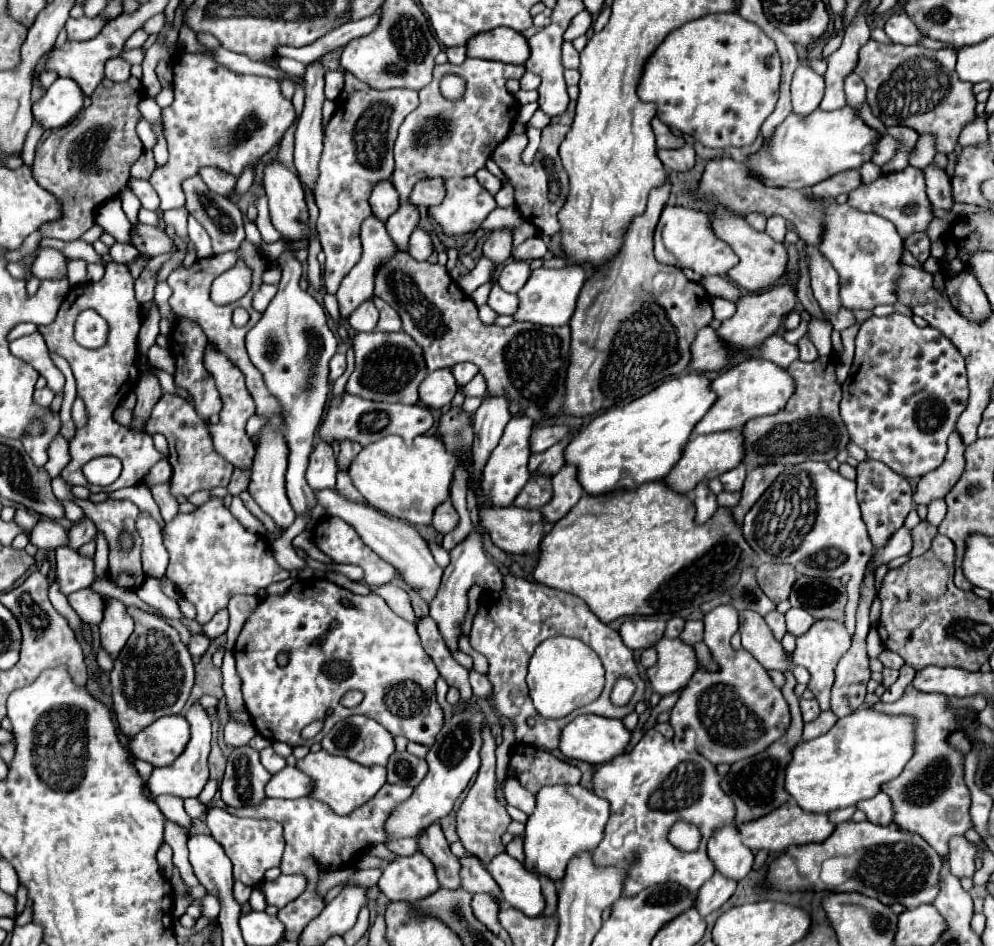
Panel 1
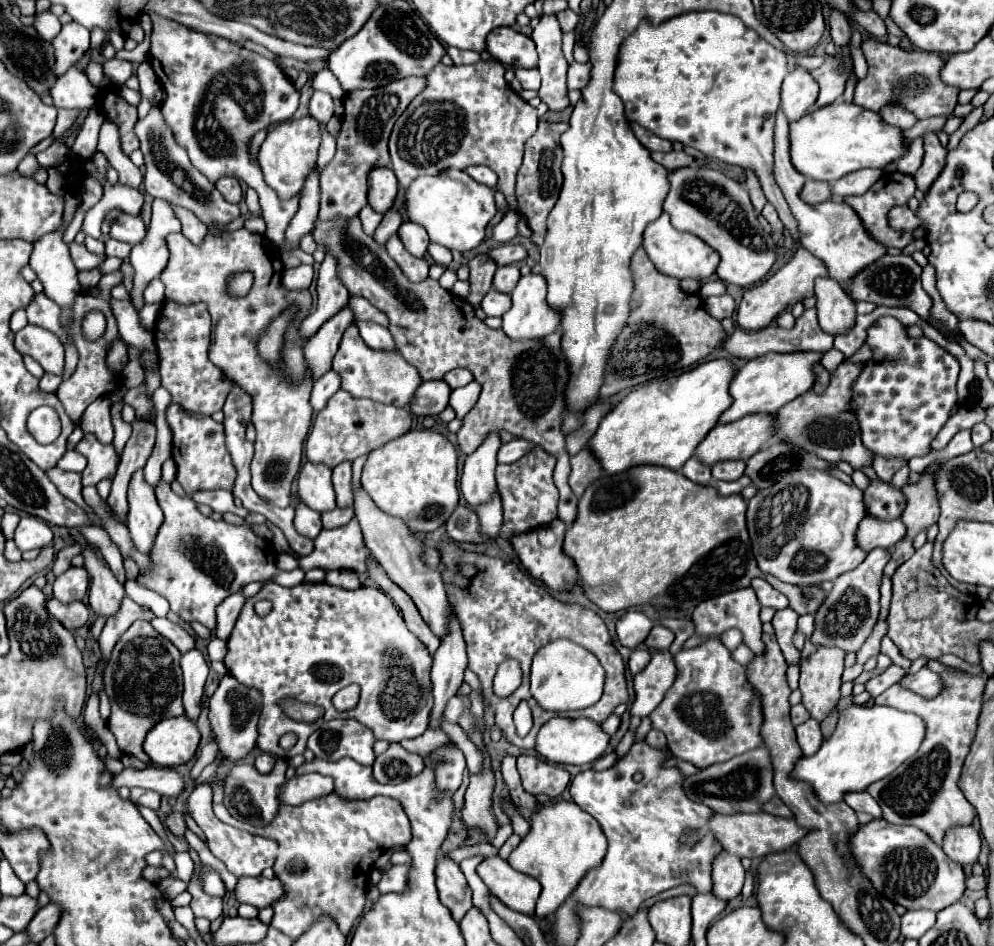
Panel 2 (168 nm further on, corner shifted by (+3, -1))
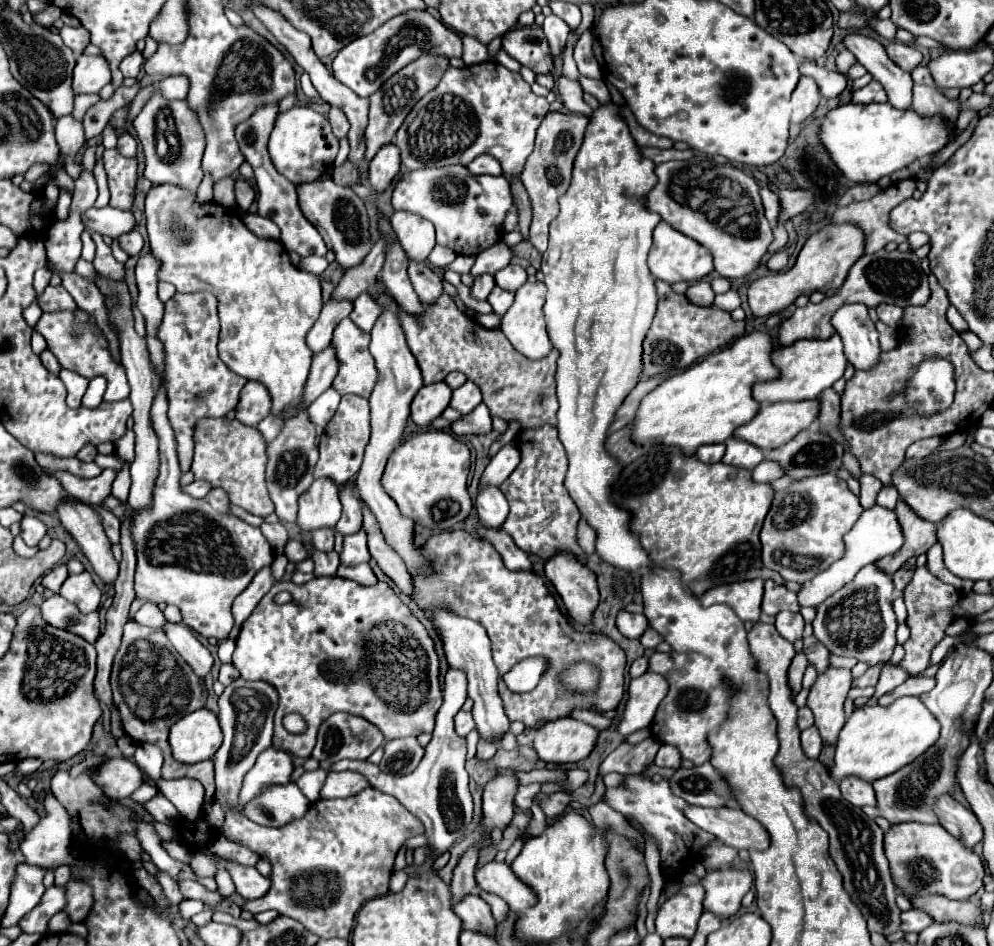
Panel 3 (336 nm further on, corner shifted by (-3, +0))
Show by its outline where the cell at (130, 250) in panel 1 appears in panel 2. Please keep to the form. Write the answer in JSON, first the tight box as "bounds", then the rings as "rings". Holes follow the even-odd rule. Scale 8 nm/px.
{"bounds":[106,239,130,259],"rings":[[[108,239],[106,241],[106,255],[108,257],[118,257],[118,259],[126,259],[130,255],[130,245],[116,241],[116,239]]]}

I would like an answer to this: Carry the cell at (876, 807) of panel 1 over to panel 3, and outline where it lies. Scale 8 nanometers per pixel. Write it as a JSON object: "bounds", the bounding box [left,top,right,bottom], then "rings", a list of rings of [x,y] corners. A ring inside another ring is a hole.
{"bounds":[840,776,876,808],"rings":[[[846,776],[840,782],[842,796],[850,800],[850,804],[862,808],[862,806],[876,806],[876,794],[870,782],[858,778],[858,776]]]}

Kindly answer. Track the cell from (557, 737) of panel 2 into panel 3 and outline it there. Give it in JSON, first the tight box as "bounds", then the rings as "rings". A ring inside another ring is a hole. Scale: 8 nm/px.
{"bounds":[534,718,598,764],"rings":[[[558,718],[536,730],[534,748],[544,762],[566,764],[584,760],[596,742],[598,730],[574,718]]]}

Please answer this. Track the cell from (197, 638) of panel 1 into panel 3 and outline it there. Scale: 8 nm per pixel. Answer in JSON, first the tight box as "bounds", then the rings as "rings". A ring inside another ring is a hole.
{"bounds":[132,602,166,628],"rings":[[[146,602],[134,616],[132,616],[134,622],[138,624],[144,624],[144,626],[150,626],[150,628],[162,628],[162,624],[166,622],[164,620],[164,614],[160,612],[160,608],[156,604],[150,604]]]}

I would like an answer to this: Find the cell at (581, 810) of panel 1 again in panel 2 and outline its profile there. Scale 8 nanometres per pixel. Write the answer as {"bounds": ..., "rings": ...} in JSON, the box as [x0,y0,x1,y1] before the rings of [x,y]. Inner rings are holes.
{"bounds":[508,801,606,919],"rings":[[[574,801],[550,803],[530,815],[530,833],[520,841],[520,845],[510,853],[508,863],[526,875],[540,881],[542,893],[536,905],[536,917],[544,919],[556,911],[556,907],[566,901],[566,897],[576,889],[580,877],[592,867],[600,865],[606,853],[606,837],[592,815],[588,815]]]}

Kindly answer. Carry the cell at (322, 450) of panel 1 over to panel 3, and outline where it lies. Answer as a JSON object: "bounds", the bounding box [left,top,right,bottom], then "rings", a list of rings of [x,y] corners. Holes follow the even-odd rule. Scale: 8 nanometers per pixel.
{"bounds":[296,480,340,532],"rings":[[[314,480],[314,484],[298,500],[298,520],[296,524],[304,532],[318,528],[334,528],[340,520],[340,498],[338,486],[330,480]]]}

